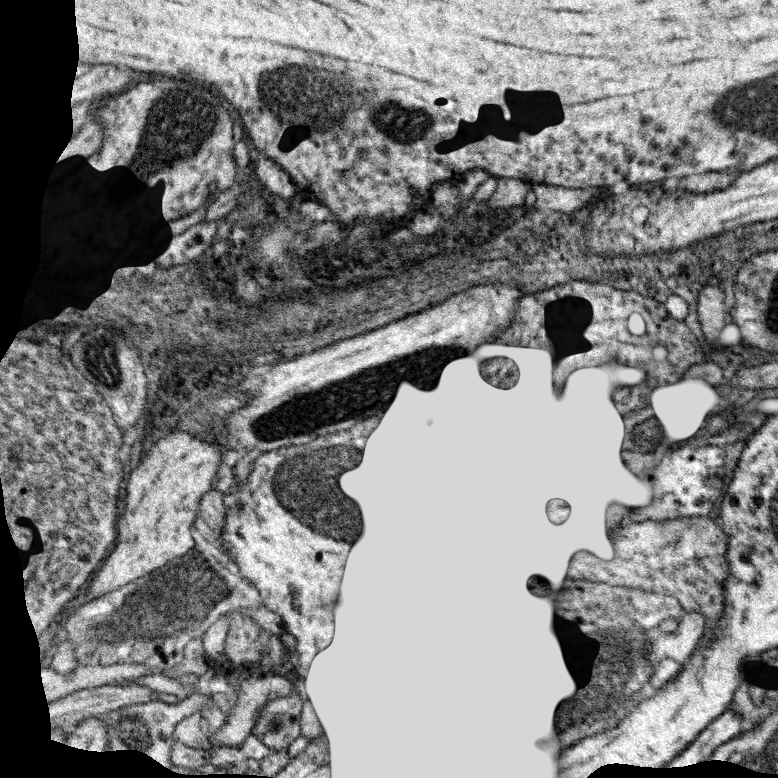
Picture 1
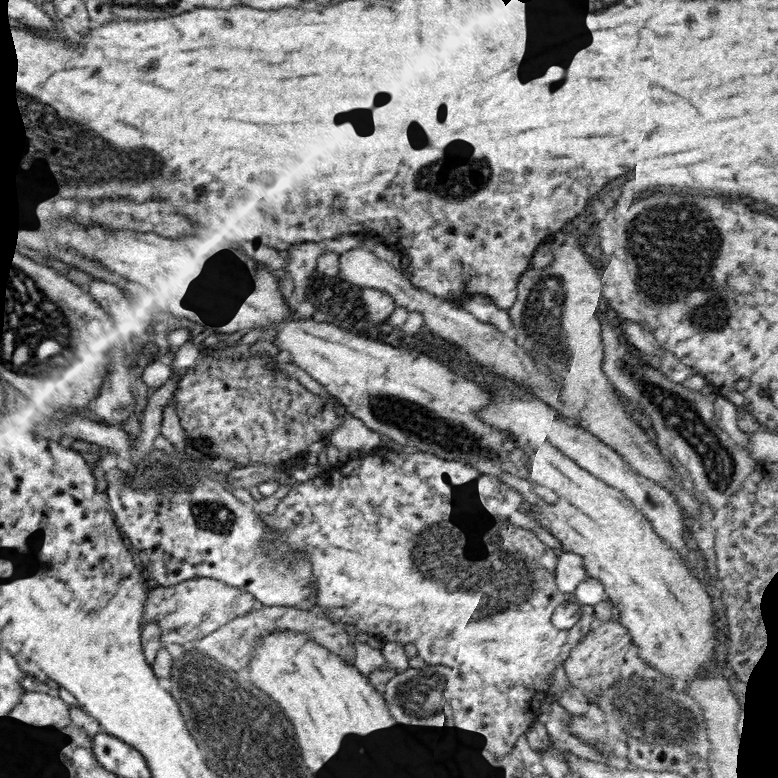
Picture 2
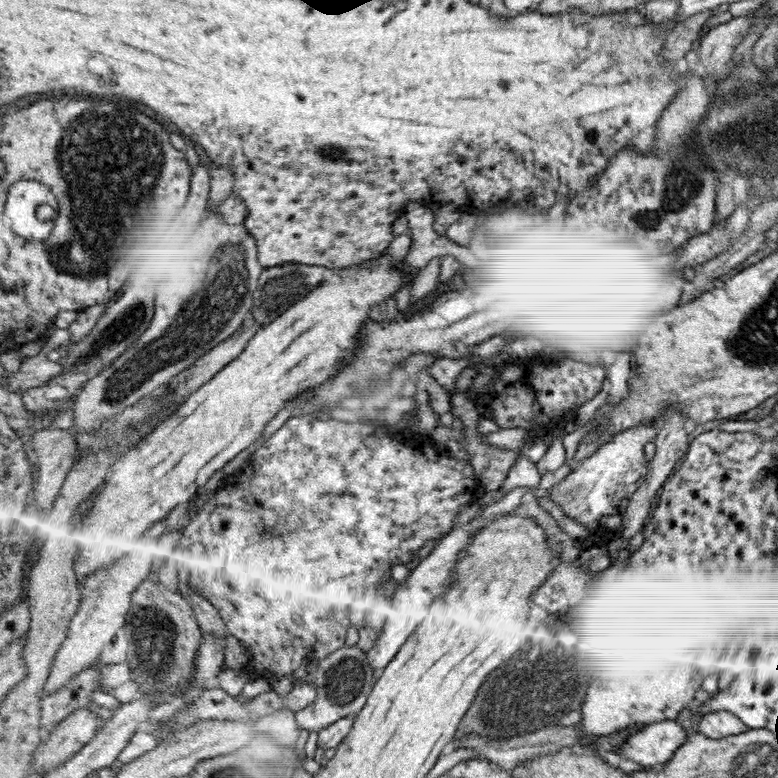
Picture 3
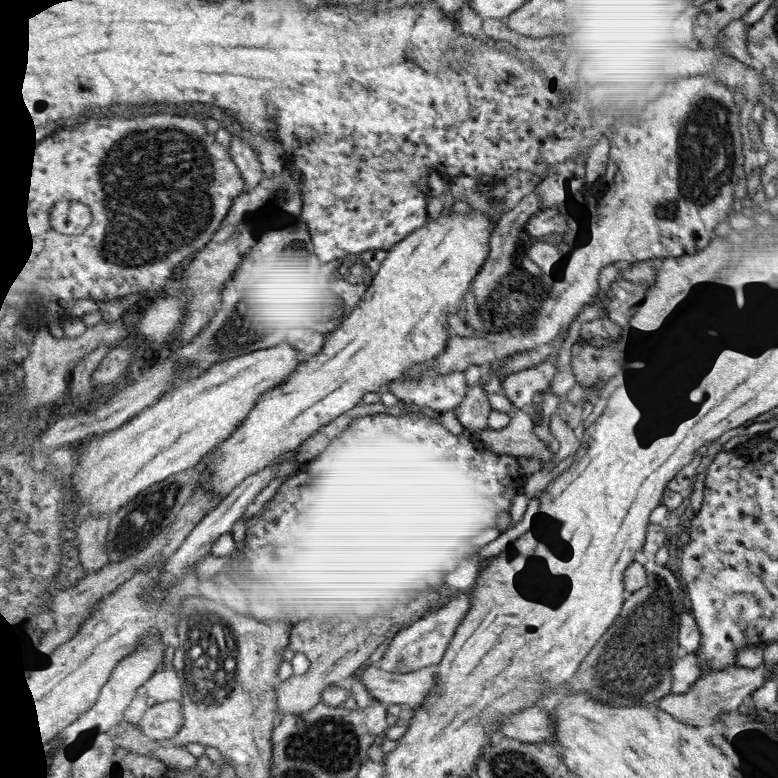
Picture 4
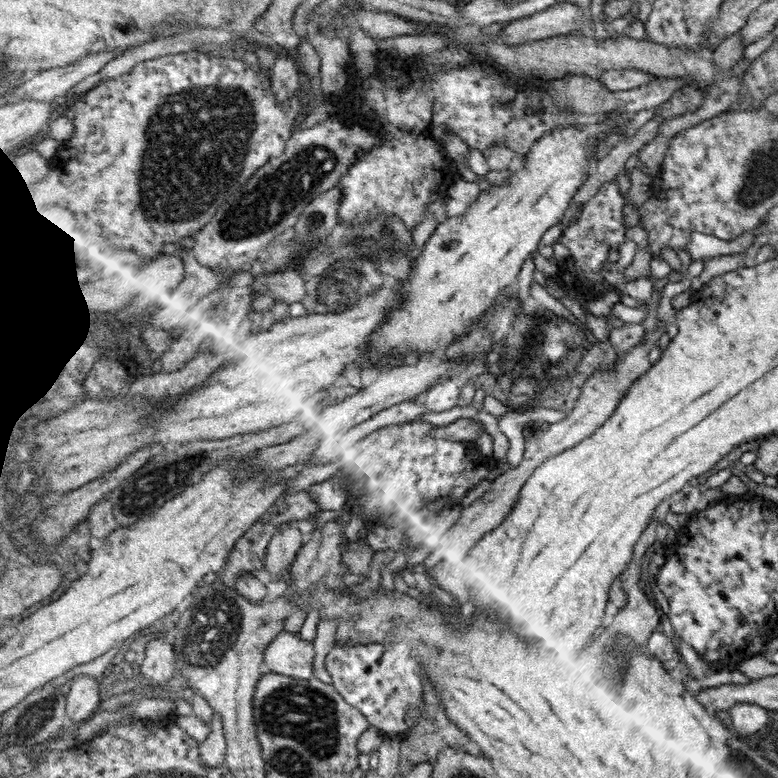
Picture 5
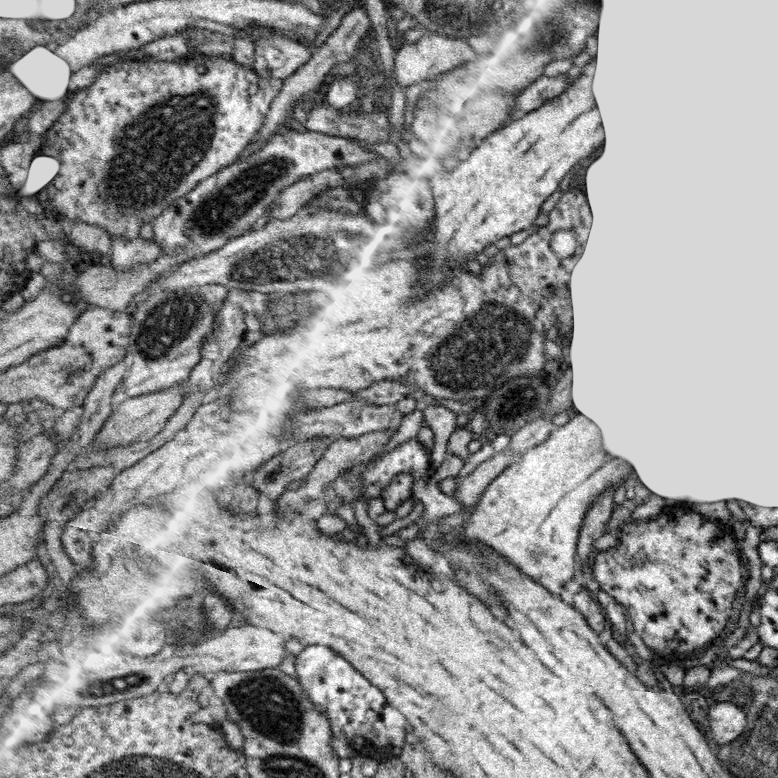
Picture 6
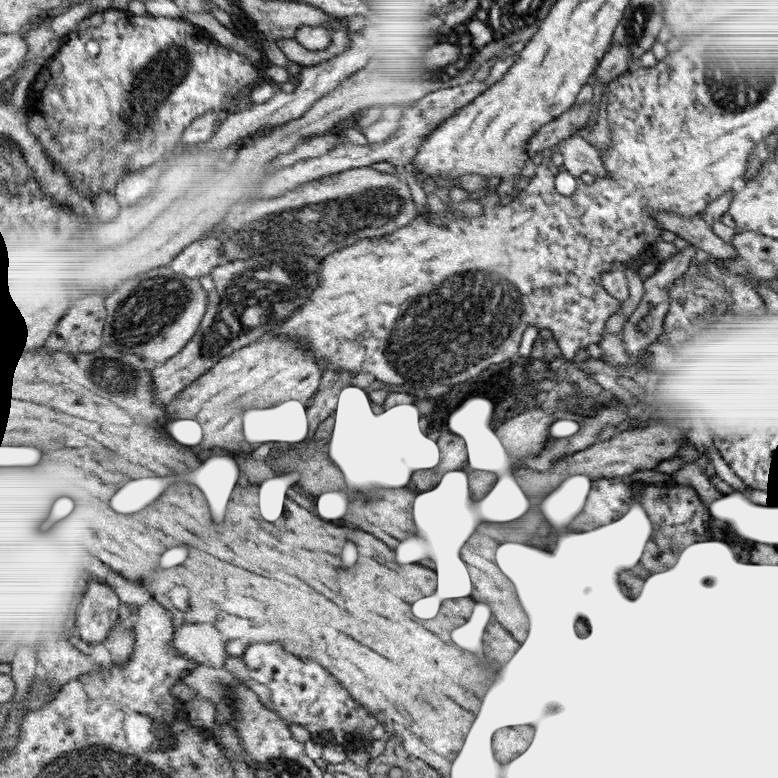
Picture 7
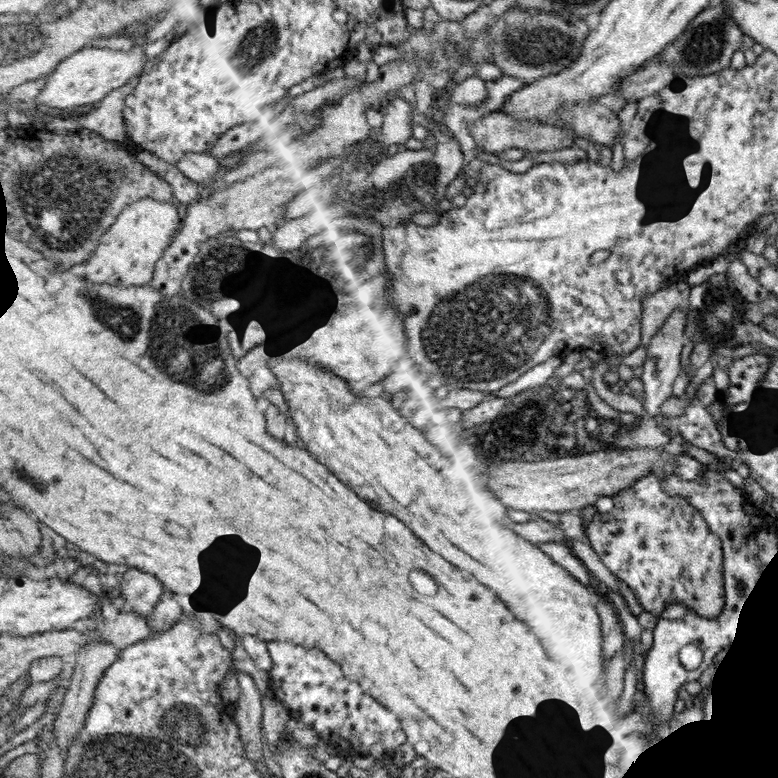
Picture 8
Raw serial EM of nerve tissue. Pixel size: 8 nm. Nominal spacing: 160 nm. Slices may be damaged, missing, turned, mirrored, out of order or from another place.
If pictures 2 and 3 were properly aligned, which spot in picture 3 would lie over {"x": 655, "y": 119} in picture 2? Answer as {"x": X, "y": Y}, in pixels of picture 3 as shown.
{"x": 131, "y": 39}

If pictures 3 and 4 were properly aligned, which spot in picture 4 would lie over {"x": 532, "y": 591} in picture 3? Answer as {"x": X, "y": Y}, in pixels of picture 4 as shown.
{"x": 612, "y": 579}

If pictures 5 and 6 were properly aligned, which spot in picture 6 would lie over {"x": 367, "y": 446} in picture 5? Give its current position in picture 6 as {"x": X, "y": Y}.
{"x": 327, "y": 445}

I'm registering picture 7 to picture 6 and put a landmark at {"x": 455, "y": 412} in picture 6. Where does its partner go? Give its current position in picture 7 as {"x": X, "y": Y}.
{"x": 419, "y": 394}

